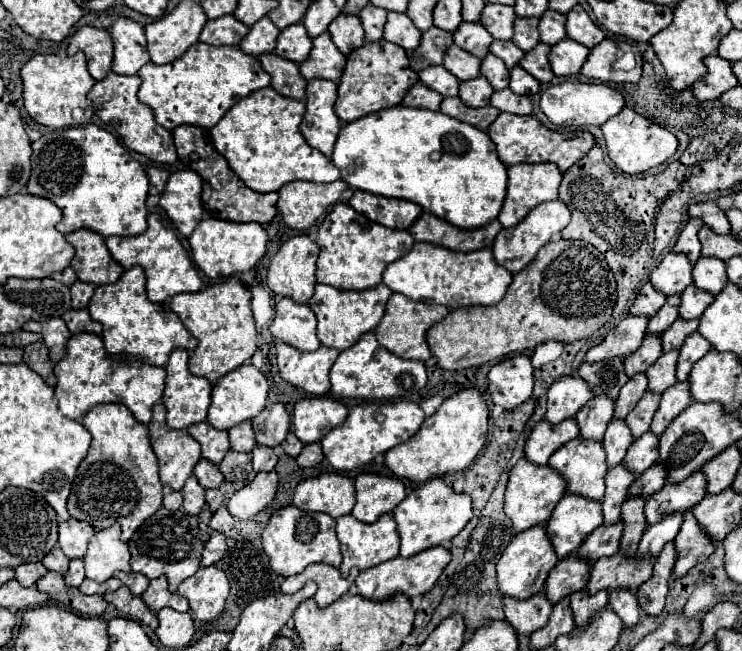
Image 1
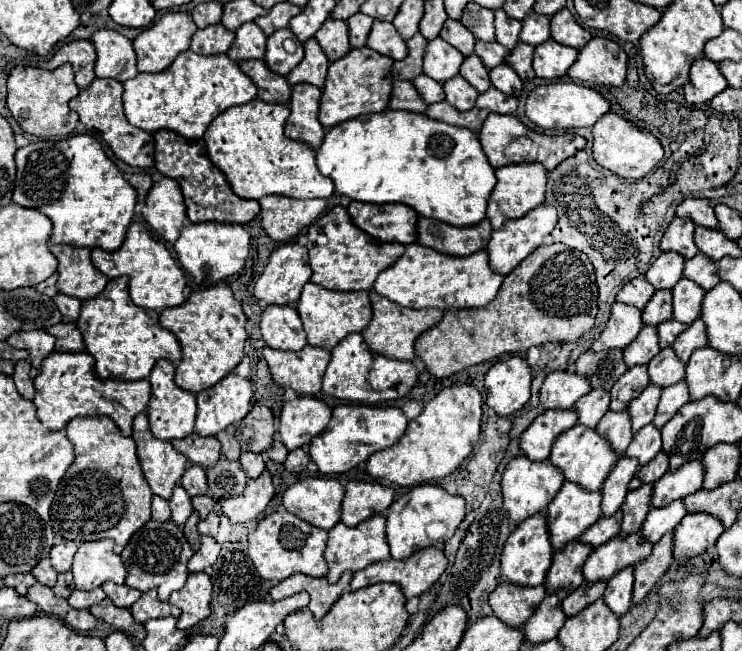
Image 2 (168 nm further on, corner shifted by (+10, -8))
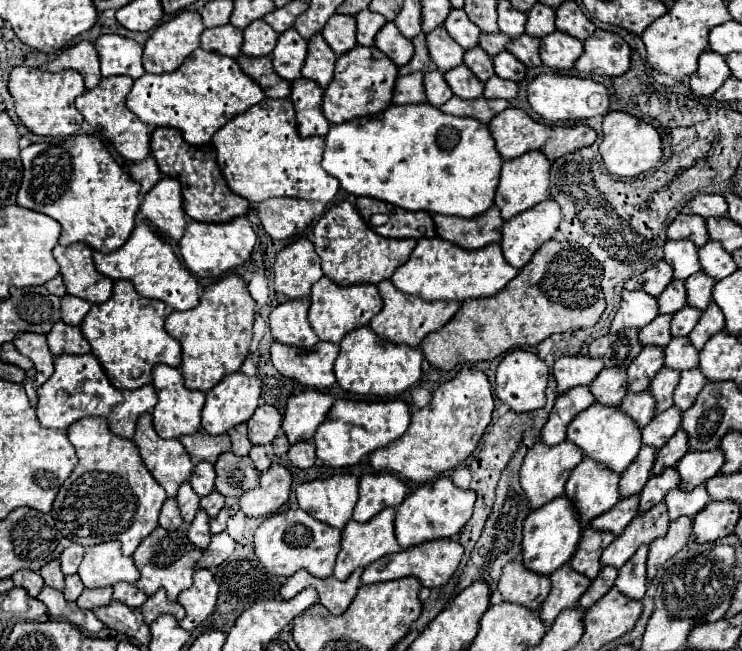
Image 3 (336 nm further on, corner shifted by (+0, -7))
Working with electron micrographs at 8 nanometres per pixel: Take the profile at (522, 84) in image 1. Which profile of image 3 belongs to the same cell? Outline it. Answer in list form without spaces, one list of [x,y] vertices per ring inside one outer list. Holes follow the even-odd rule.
[[[502,51],[494,57],[494,73],[502,79],[512,79],[518,83],[526,75],[526,67],[510,51]]]

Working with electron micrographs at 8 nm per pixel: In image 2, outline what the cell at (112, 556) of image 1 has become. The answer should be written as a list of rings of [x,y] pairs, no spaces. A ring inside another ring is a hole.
[[[92,540],[82,542],[72,564],[76,588],[92,590],[102,586],[106,580],[124,584],[126,566],[118,554],[114,554],[114,540]]]

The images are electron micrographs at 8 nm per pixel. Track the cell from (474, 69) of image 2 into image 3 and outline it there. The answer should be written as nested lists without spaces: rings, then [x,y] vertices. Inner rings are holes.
[[[480,45],[472,47],[464,53],[464,63],[480,81],[488,81],[488,77],[494,75],[492,57],[488,57],[488,53]]]

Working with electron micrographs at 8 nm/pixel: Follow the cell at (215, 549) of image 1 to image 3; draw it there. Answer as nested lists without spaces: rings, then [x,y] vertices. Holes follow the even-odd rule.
[[[226,531],[212,535],[208,549],[204,549],[204,553],[196,565],[198,567],[216,567],[222,561],[226,561],[232,555],[232,551],[234,551],[234,539]]]

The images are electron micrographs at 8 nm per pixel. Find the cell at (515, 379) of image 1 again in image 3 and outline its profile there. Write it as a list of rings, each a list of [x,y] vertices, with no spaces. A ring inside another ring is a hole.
[[[512,349],[510,353],[504,355],[504,359],[498,365],[496,371],[496,395],[502,403],[506,403],[512,411],[524,413],[524,411],[534,411],[544,407],[546,403],[546,385],[548,385],[548,367],[544,361],[538,359],[534,351],[528,349]]]

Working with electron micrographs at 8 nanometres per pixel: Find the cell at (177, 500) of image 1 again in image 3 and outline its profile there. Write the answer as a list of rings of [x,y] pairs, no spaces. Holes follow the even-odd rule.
[[[166,499],[162,511],[160,511],[160,527],[166,529],[166,531],[176,531],[180,529],[182,525],[182,517],[180,517],[180,511],[178,511],[178,505],[174,499]]]

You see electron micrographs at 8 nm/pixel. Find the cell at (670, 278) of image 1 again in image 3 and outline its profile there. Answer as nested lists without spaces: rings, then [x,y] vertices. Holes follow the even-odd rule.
[[[688,239],[666,241],[664,259],[674,267],[674,279],[686,279],[702,269],[698,261],[698,247]]]

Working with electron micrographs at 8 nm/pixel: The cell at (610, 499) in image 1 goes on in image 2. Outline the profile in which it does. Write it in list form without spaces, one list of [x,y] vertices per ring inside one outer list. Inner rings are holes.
[[[622,456],[610,470],[602,486],[602,516],[612,516],[628,494],[628,482],[634,478],[638,464],[634,458]]]

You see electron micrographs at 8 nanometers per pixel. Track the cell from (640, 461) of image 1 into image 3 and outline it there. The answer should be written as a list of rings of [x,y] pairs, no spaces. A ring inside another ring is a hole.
[[[670,407],[660,415],[654,415],[654,419],[642,429],[642,443],[660,449],[678,431],[680,421],[682,421],[682,411],[678,407]]]

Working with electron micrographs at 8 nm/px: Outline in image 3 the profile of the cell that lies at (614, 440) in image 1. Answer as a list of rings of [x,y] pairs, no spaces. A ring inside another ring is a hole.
[[[650,389],[640,391],[640,393],[626,393],[624,401],[620,403],[620,409],[624,413],[628,413],[630,417],[634,417],[634,421],[644,427],[648,425],[648,421],[654,417],[654,409],[656,409],[656,401],[652,399]]]

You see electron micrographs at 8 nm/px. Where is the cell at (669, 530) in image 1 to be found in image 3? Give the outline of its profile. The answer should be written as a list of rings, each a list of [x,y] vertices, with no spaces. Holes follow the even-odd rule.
[[[698,485],[692,491],[684,491],[684,489],[676,487],[666,495],[664,501],[668,505],[668,515],[672,521],[672,519],[678,519],[682,515],[694,517],[696,513],[700,513],[710,503],[710,495],[708,495],[704,485]]]

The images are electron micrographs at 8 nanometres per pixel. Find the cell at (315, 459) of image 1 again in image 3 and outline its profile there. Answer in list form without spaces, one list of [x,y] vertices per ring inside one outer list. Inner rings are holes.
[[[300,441],[300,443],[294,443],[288,451],[288,459],[294,467],[300,467],[300,469],[308,469],[314,465],[314,459],[316,459],[316,453],[314,453],[314,443],[310,441]]]

